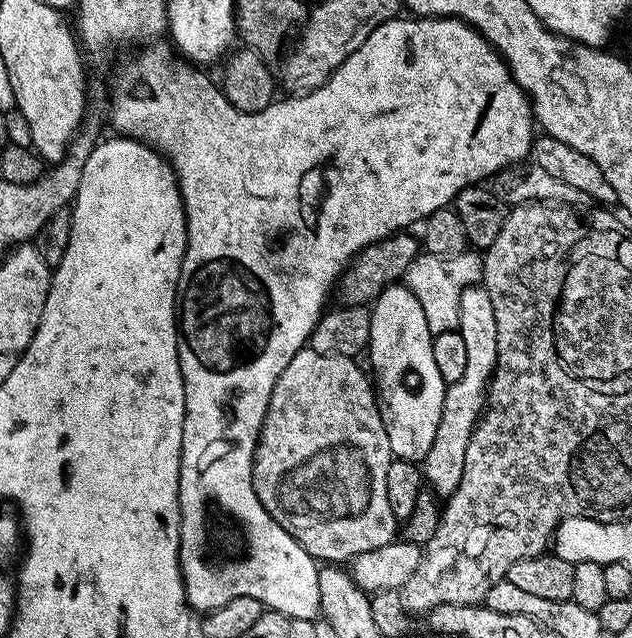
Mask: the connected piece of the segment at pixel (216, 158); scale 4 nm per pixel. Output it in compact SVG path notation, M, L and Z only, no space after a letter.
M397 17L386 20L358 46L340 68L318 89L301 94L299 97L281 98L273 101L258 113L242 113L230 105L219 86L212 84L207 70L175 57L167 42L156 41L139 48L137 55L124 59L120 68L112 75L112 123L121 136L146 143L159 151L176 172L180 185L180 196L184 198L184 216L188 222L188 248L182 261L180 279L176 283L178 296L178 318L176 320L176 348L180 358L180 372L184 378L186 409L184 410L184 432L180 450L180 568L184 577L184 592L189 608L196 613L207 613L234 601L234 597L254 597L265 608L294 619L315 620L320 615L318 597L318 573L320 567L300 542L258 501L252 480L252 454L260 439L260 426L266 415L270 393L294 353L305 350L312 338L316 322L326 310L324 298L333 294L336 281L344 268L367 249L371 243L415 228L423 224L430 213L445 210L455 200L456 194L469 185L480 185L491 180L493 175L506 167L519 164L529 158L534 134L534 116L526 92L512 79L499 51L480 34L476 28L455 17Z

